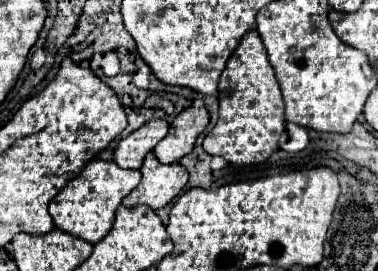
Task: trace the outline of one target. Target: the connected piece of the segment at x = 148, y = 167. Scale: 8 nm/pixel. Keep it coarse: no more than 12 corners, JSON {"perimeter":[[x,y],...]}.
{"perimeter":[[146,155],[126,207],[162,209],[188,181],[180,163]]}

